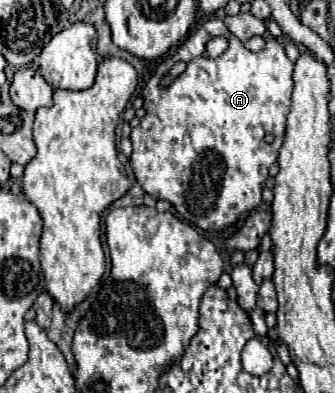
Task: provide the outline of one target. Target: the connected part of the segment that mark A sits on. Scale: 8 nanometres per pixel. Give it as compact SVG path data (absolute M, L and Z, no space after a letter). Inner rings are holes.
M210 16L208 22L188 36L176 54L158 64L156 72L142 90L146 116L136 128L132 128L130 134L134 148L130 164L142 190L154 200L168 200L182 220L198 226L204 232L222 232L226 226L236 224L242 214L256 210L262 204L262 190L268 178L268 168L276 162L284 140L286 114L290 110L290 96L294 88L292 70L294 64L286 58L284 48L276 38L270 36L260 52L250 52L234 34L230 34L218 16ZM216 36L224 36L228 40L228 50L214 60L206 56L206 44ZM178 60L186 62L186 70L166 90L162 90L162 74L168 72L170 66ZM266 132L274 134L272 144L264 142Z

